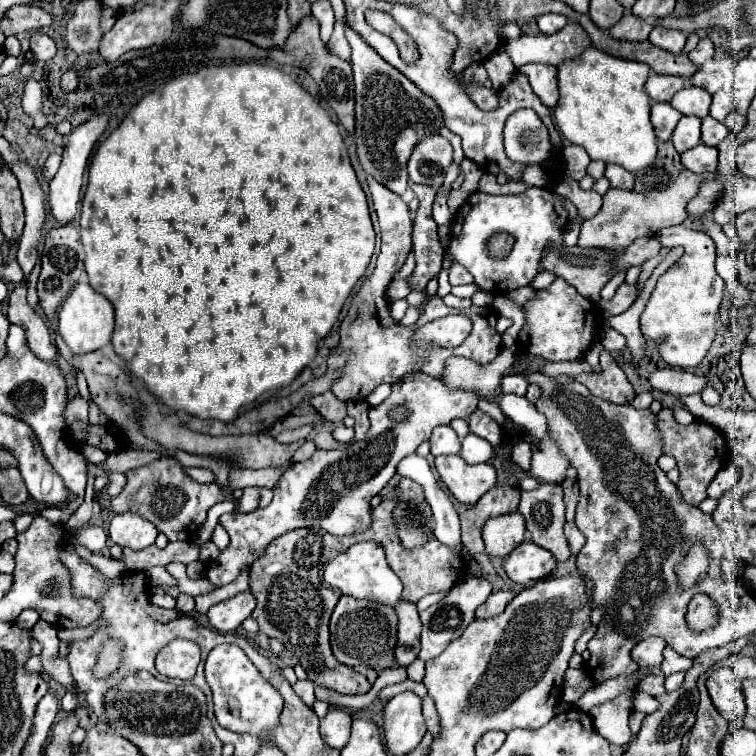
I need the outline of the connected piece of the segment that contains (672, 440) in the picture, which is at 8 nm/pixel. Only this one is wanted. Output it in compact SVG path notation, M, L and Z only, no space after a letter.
M664 408L658 414L658 418L660 418L662 440L664 440L664 454L670 454L670 456L674 456L678 460L678 470L680 470L678 490L680 490L684 502L688 502L690 506L698 506L708 496L706 488L714 480L716 472L728 463L728 461L720 461L720 458L721 460L726 460L726 458L731 457L731 461L733 460L731 453L726 447L726 440L720 430L716 430L708 422L694 420L688 426L678 424L674 420L670 408Z

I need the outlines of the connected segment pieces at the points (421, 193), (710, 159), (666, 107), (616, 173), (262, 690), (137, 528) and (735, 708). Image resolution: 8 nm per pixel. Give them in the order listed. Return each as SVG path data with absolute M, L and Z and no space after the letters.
M410 182L410 188L420 200L420 208L416 212L414 232L412 232L414 256L416 256L416 268L412 272L412 288L424 290L428 280L438 276L438 272L442 270L444 248L440 246L438 240L438 226L432 220L432 204L436 190L426 184L414 184L414 182Z
M698 144L682 154L682 164L696 174L714 172L718 166L718 150L706 144Z
M664 102L664 104L654 104L652 106L650 118L652 118L652 126L654 126L654 132L656 132L658 140L666 142L666 140L672 138L672 132L676 128L678 120L682 118L682 114L676 108L672 108L668 102Z
M616 164L606 166L606 178L610 180L612 188L632 190L632 186L634 186L634 174L630 174L628 170L624 170L624 168L616 166Z
M220 644L206 658L206 682L212 688L218 722L236 732L264 734L276 728L284 700L236 644Z
M132 512L118 514L110 522L110 540L122 548L130 550L142 550L154 544L158 532L154 524L148 524L146 520L140 520Z
M720 668L712 672L708 678L708 692L716 706L716 710L730 722L736 718L742 718L746 714L744 694L740 688L740 680L730 668Z

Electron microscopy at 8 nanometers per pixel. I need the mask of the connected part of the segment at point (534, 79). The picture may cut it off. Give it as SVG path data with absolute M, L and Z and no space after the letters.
M526 64L518 68L520 74L528 76L532 90L540 96L540 100L554 108L558 102L558 80L556 80L556 66L550 64Z

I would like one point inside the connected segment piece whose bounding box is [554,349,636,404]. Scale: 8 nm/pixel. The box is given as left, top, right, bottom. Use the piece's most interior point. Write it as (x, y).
(607, 384)

